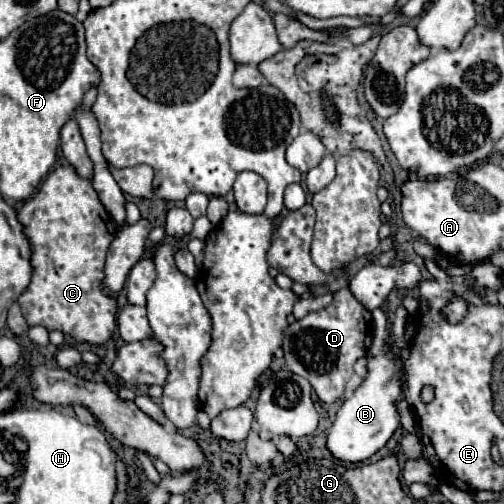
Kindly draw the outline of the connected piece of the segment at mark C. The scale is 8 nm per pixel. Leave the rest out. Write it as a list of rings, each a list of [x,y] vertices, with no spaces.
[[[71,165],[55,167],[43,181],[43,185],[37,189],[37,193],[27,199],[25,205],[19,209],[19,221],[23,223],[25,235],[29,237],[33,247],[33,277],[25,293],[17,299],[23,317],[27,319],[27,325],[43,325],[47,331],[59,329],[71,335],[75,341],[103,345],[113,335],[117,313],[117,301],[103,291],[105,255],[109,243],[113,241],[115,223],[101,205],[91,181],[77,177]]]

